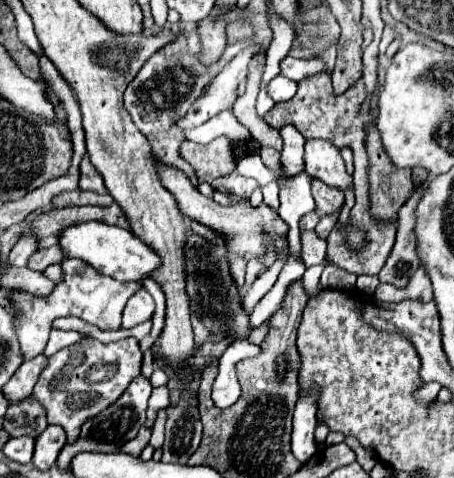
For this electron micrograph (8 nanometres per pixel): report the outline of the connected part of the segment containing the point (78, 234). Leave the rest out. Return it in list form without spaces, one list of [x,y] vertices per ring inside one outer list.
[[[85,221],[61,229],[59,247],[61,253],[65,253],[65,259],[81,259],[95,267],[99,273],[117,277],[119,281],[141,281],[161,263],[159,255],[151,247],[147,247],[139,237],[135,237],[129,229],[107,225],[103,221]]]

